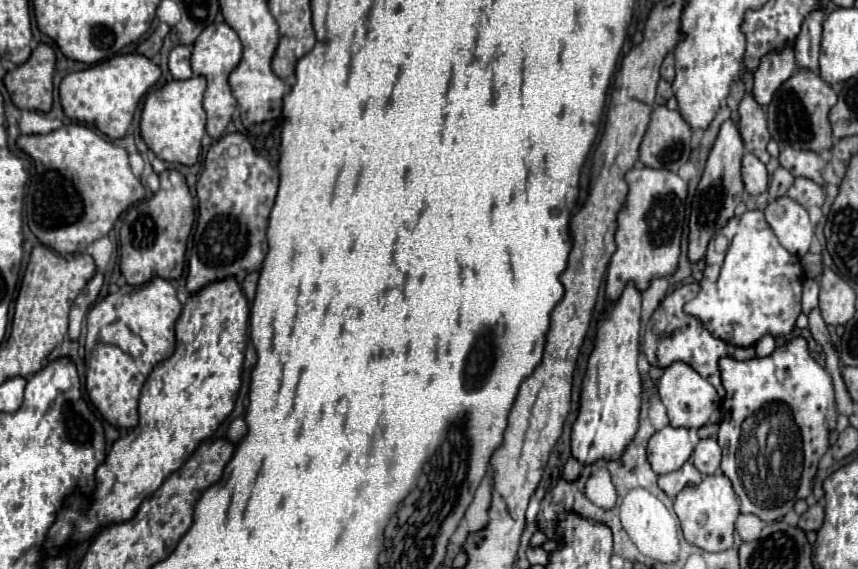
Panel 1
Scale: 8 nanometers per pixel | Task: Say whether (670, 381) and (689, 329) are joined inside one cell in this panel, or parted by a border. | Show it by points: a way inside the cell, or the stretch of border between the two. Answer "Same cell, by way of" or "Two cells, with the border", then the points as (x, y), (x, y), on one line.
Two cells, with the border (661, 371), (675, 362), (685, 362), (685, 364), (692, 366), (705, 380), (708, 380), (722, 399)

